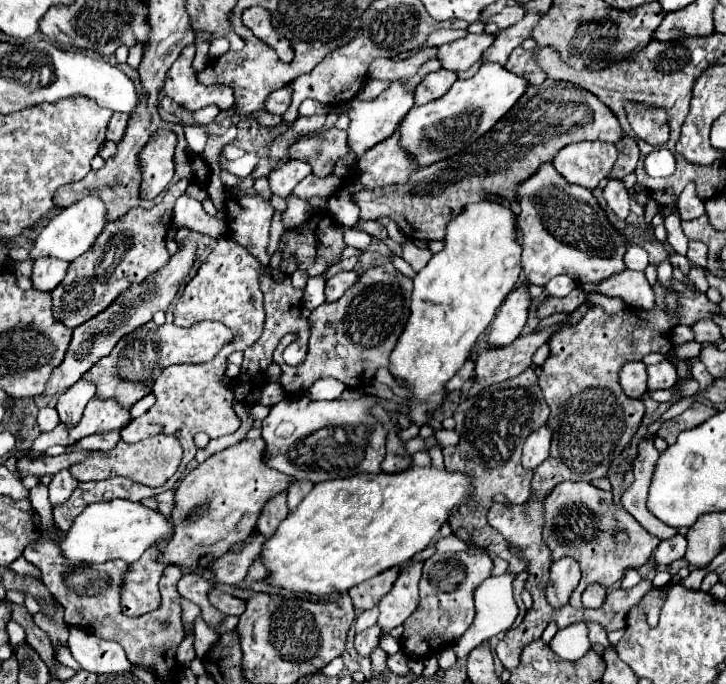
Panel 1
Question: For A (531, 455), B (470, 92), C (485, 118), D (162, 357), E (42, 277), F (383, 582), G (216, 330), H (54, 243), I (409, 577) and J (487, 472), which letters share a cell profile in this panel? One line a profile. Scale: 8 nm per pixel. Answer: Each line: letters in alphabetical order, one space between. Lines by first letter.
A
B C
D G
E
F
H
I
J

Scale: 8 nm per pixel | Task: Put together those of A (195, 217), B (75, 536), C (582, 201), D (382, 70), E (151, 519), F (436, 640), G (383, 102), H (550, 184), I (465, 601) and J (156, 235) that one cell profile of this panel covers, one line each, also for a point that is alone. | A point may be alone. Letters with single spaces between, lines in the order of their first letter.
A
B E
C H
D
F I
G
J

